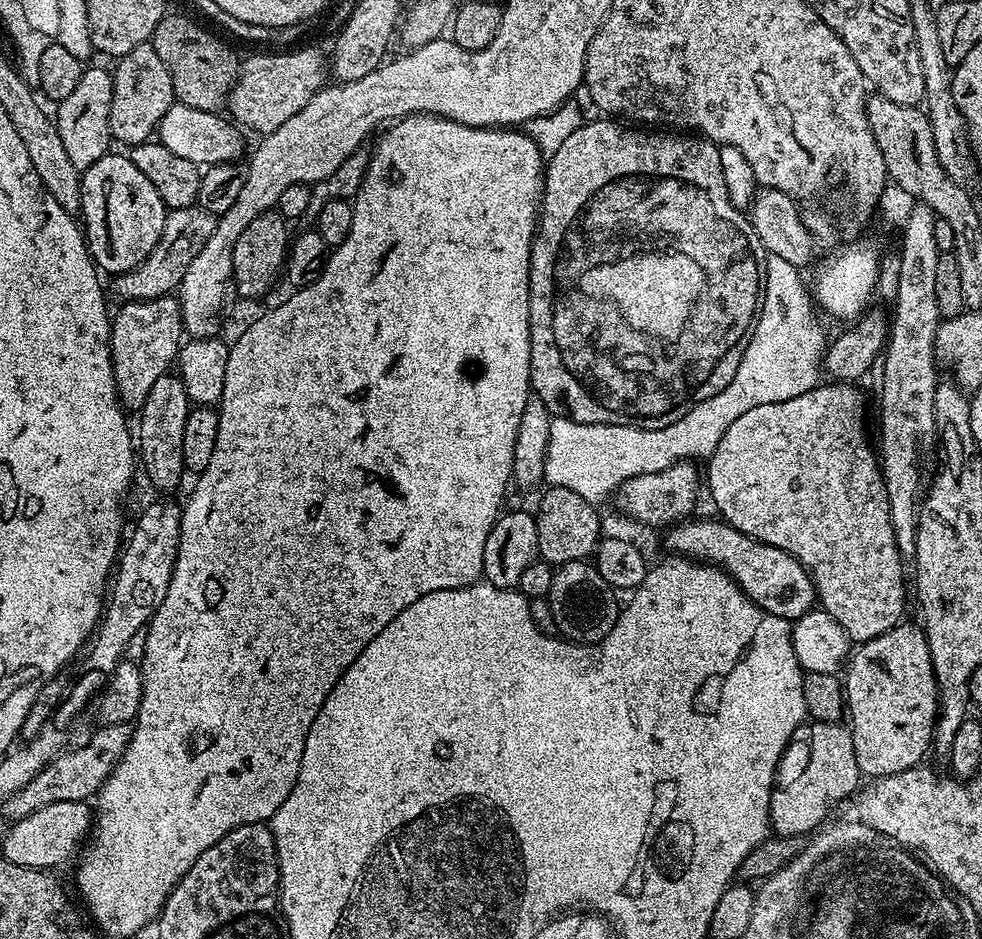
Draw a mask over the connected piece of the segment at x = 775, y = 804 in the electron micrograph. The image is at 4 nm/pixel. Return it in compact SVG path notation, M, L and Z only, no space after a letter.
M816 722L811 726L816 736L808 740L808 761L805 762L804 769L789 784L784 784L781 788L779 785L770 798L768 822L771 831L778 836L804 836L812 831L815 833L831 817L828 815L831 814L832 807L848 795L851 797L862 784L851 727L844 722Z

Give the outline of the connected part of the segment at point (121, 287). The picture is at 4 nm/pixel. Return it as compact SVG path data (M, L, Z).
M199 206L190 208L173 208L164 217L162 238L158 238L158 246L150 250L150 254L134 270L119 273L112 288L121 297L121 301L153 300L159 296L167 296L179 289L182 278L186 278L186 270L195 256L206 246L210 234L214 234L217 217Z

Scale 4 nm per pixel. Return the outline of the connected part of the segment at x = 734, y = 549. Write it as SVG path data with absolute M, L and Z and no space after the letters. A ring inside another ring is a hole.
M685 518L667 529L668 537L664 544L669 553L714 564L726 572L732 581L741 588L762 610L778 618L795 622L802 614L811 612L817 603L816 586L807 570L786 550L758 542L732 527L723 519L696 520Z

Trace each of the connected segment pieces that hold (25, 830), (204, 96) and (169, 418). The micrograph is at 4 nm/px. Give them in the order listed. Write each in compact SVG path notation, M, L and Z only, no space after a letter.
M83 800L50 802L50 806L34 810L34 814L15 821L9 827L12 829L4 836L2 856L17 866L56 870L59 864L66 863L72 855L73 859L81 851L82 845L89 839L93 823L93 809Z
M166 14L158 22L150 41L152 48L170 70L177 101L194 110L219 113L228 103L228 96L240 75L241 57L236 57L218 37L195 24L188 16Z
M166 374L154 382L150 394L146 394L146 402L138 409L138 460L149 482L160 491L157 493L172 494L179 486L180 479L186 476L182 462L182 434L186 431L189 407L190 401L179 375Z

